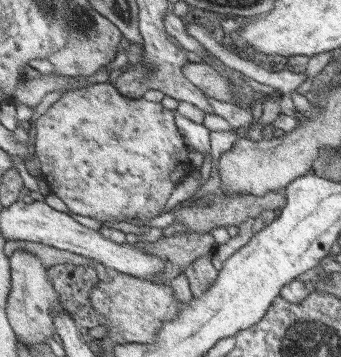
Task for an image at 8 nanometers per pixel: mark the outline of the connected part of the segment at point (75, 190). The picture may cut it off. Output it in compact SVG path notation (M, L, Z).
M110 82L90 83L81 88L64 91L58 100L34 121L32 138L34 138L33 154L40 162L41 178L47 184L47 188L60 198L72 213L95 218L101 223L128 222L131 218L145 220L154 216L164 216L164 212L168 212L168 204L172 204L172 192L176 192L176 184L184 184L184 176L192 174L194 168L192 148L188 148L188 144L183 140L183 136L175 124L174 112L162 107L158 102L151 102L142 97L138 99L124 97L113 88L113 84Z

